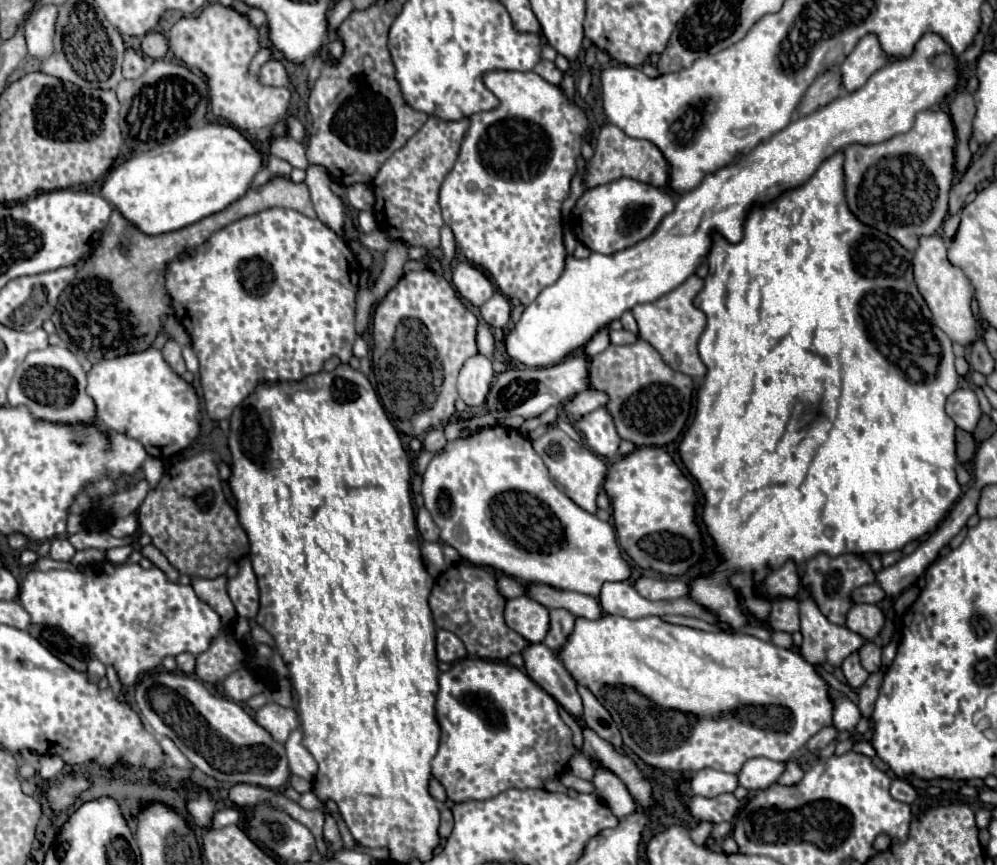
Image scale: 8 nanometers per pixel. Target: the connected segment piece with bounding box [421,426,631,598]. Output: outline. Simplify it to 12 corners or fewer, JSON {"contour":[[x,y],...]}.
{"contour":[[513,428],[429,462],[425,508],[471,564],[593,598],[613,526]]}

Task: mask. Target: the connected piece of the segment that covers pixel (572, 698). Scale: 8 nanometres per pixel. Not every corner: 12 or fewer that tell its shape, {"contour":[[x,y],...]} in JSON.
{"contour":[[529,644],[527,674],[569,714],[583,704],[573,676],[545,644]]}

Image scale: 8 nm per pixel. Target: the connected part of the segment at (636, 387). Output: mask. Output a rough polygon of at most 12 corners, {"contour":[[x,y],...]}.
{"contour":[[641,338],[593,356],[617,432],[635,446],[677,440],[691,376]]}

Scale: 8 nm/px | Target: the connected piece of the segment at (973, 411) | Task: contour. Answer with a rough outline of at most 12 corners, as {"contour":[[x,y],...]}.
{"contour":[[959,388],[947,398],[947,414],[973,432],[981,406],[973,390]]}

